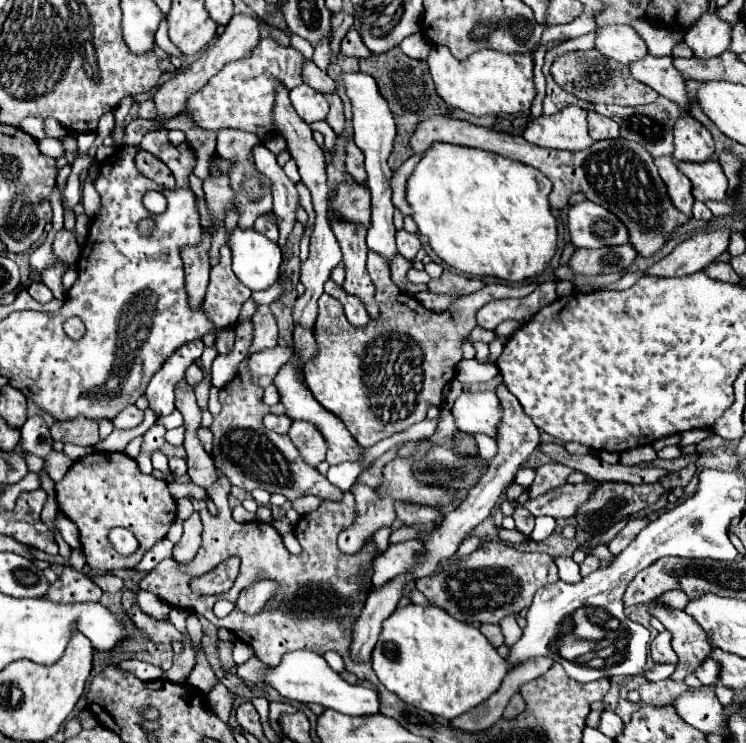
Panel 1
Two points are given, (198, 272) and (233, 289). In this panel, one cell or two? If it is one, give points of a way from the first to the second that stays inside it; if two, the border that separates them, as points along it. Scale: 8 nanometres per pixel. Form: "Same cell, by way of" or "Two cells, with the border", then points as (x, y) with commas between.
Two cells, with the border (201, 308), (202, 301), (206, 296), (206, 291), (209, 285), (209, 274), (211, 267)

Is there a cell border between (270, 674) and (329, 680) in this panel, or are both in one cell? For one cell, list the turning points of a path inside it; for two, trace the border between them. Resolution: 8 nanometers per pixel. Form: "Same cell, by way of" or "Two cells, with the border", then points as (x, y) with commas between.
Same cell, by way of (300, 674)

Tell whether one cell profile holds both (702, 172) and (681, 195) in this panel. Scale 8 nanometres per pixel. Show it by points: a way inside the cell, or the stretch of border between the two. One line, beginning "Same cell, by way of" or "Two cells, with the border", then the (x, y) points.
Two cells, with the border (676, 162), (678, 169), (680, 169), (680, 171), (684, 175), (686, 175), (686, 177), (688, 177), (688, 179), (691, 181), (691, 190), (695, 201)

